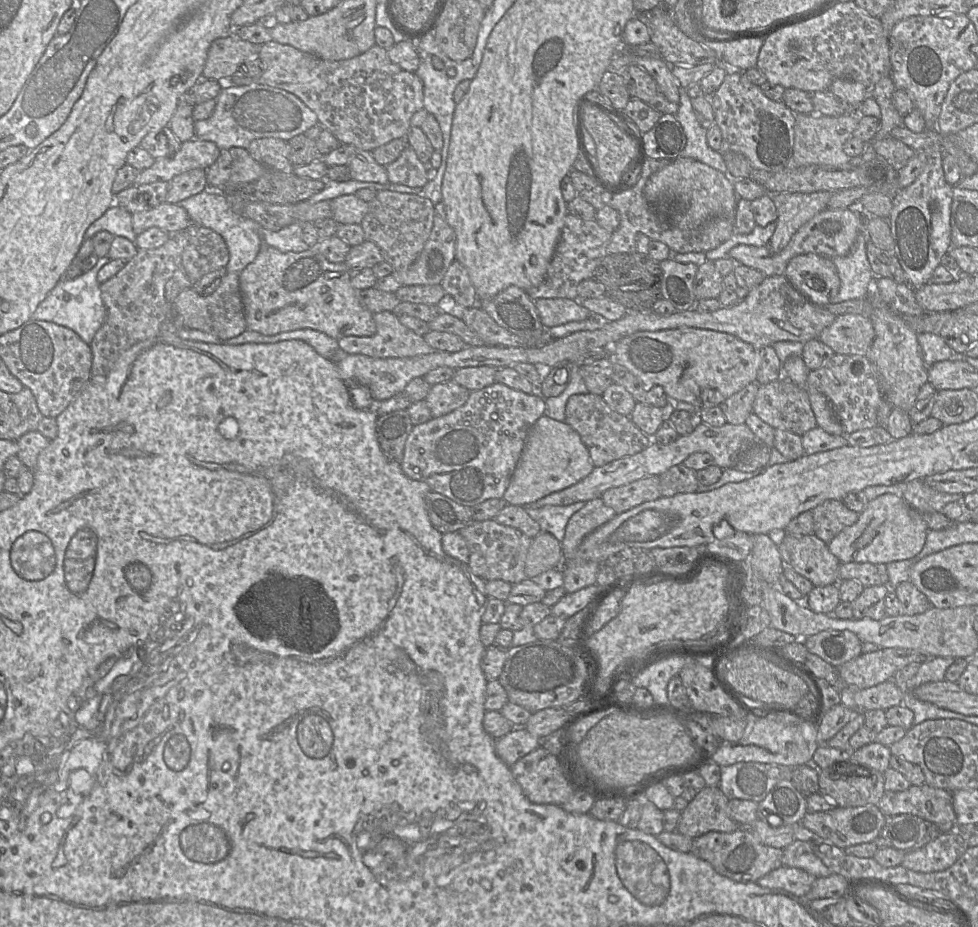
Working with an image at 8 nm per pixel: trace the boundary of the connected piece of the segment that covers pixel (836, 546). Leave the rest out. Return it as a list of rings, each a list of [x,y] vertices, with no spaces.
[[[883,494],[870,500],[857,522],[834,537],[828,548],[841,563],[888,564],[916,557],[924,547],[928,530],[922,514],[901,496]]]

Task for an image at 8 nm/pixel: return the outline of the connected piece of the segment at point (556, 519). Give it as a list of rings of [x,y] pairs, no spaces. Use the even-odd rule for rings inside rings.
[[[575,502],[567,506],[546,505],[541,508],[526,509],[529,516],[540,525],[542,532],[551,533],[559,542],[565,536],[565,528],[570,517],[586,502]]]

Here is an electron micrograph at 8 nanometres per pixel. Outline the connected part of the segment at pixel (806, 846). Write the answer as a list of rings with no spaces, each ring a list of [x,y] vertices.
[[[794,840],[783,849],[782,865],[802,869],[816,878],[832,874],[832,871],[814,853],[812,845],[801,840]]]

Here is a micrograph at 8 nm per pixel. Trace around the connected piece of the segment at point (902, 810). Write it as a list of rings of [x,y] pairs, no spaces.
[[[926,783],[899,792],[885,791],[878,807],[886,817],[899,814],[921,817],[934,823],[941,833],[958,830],[952,793]]]

